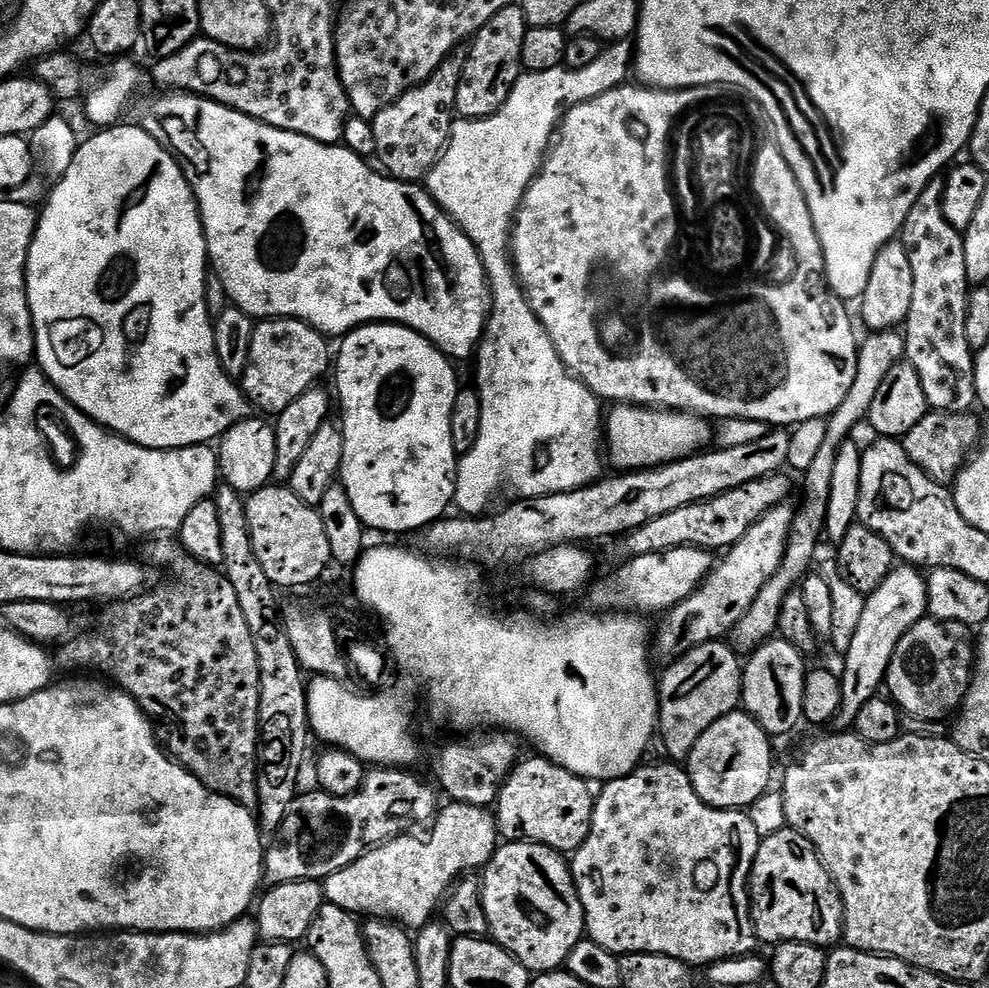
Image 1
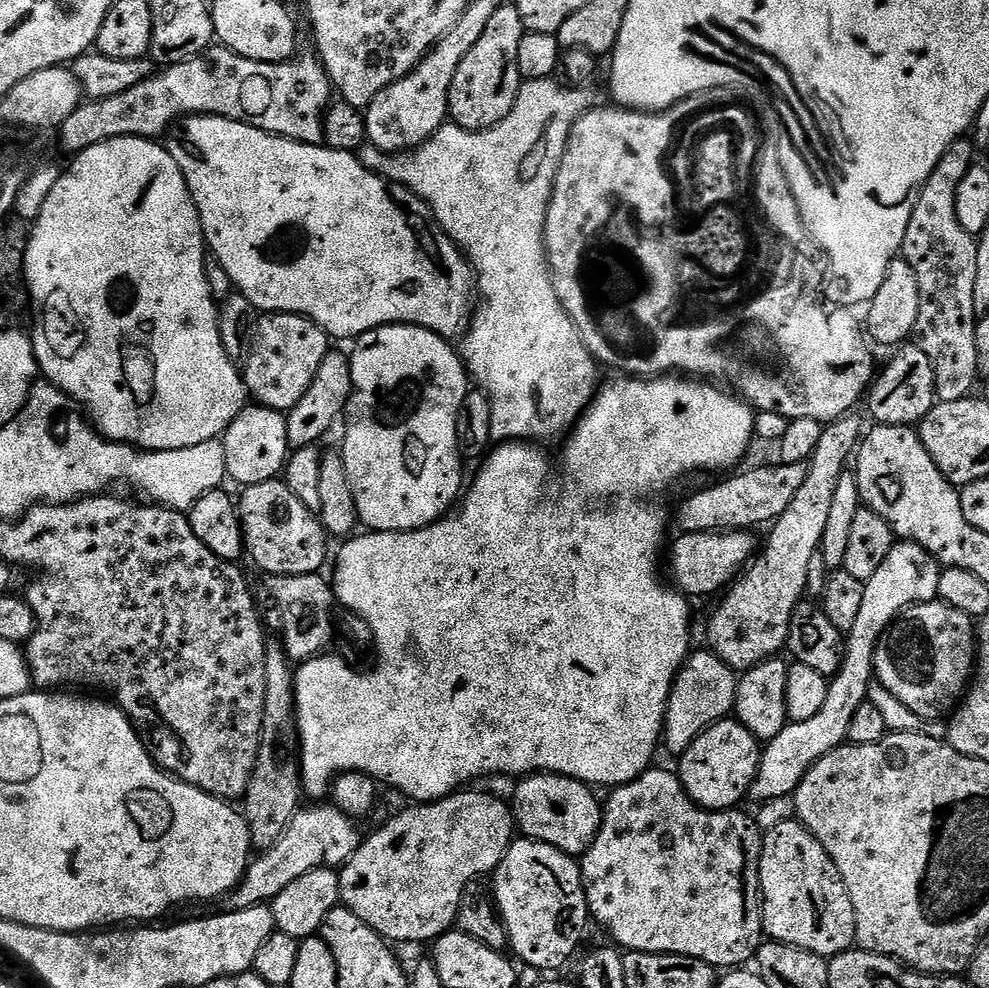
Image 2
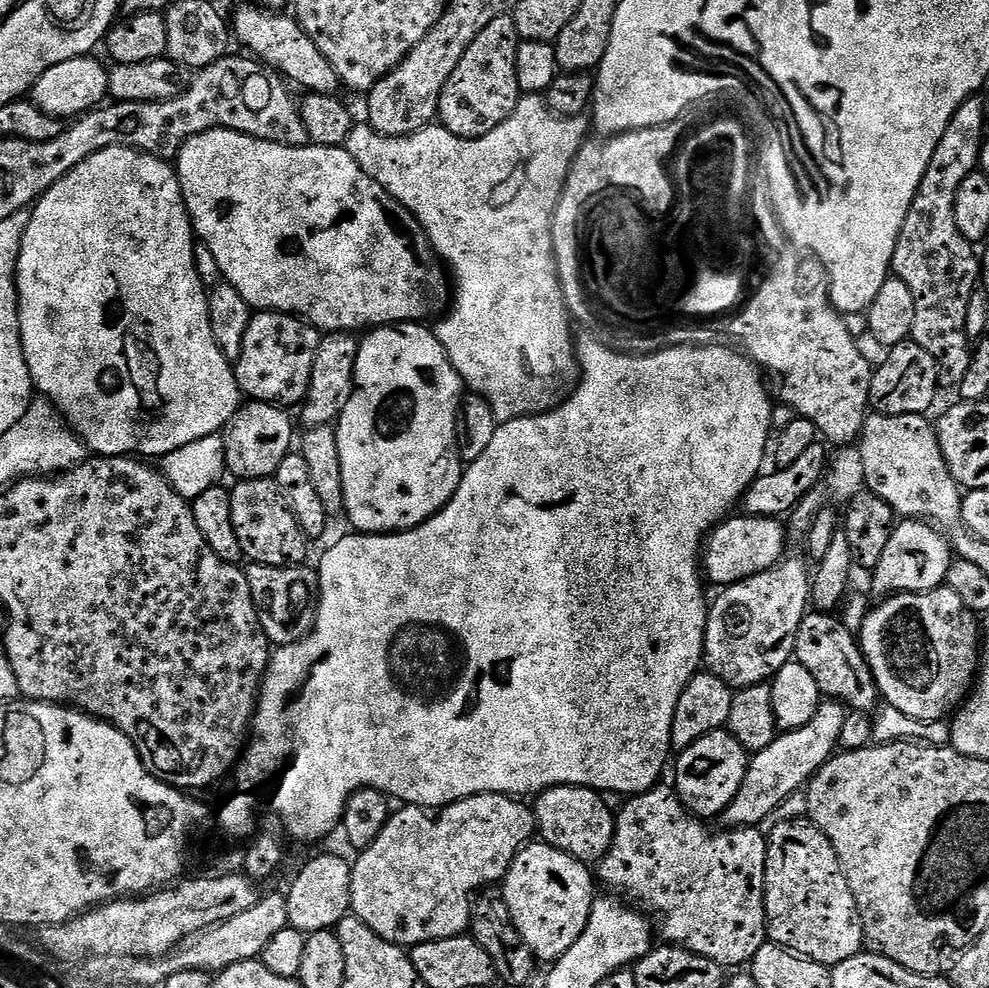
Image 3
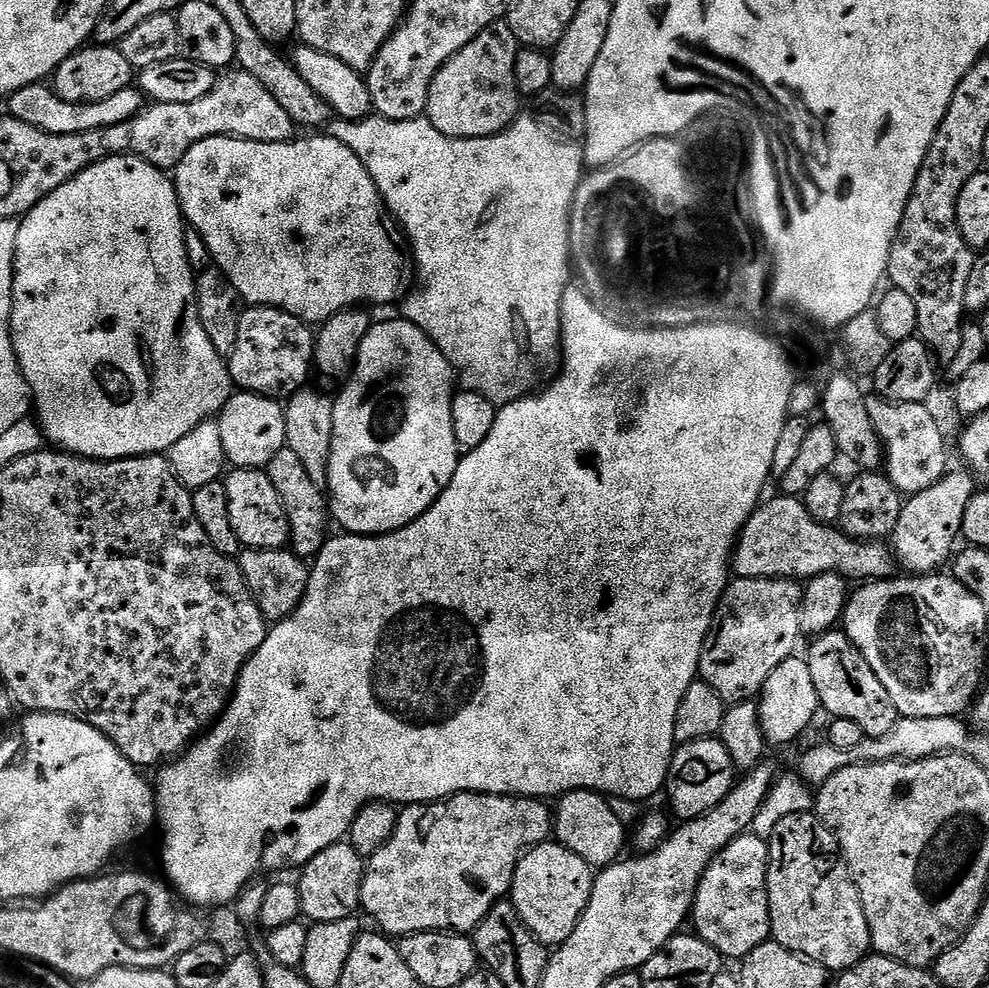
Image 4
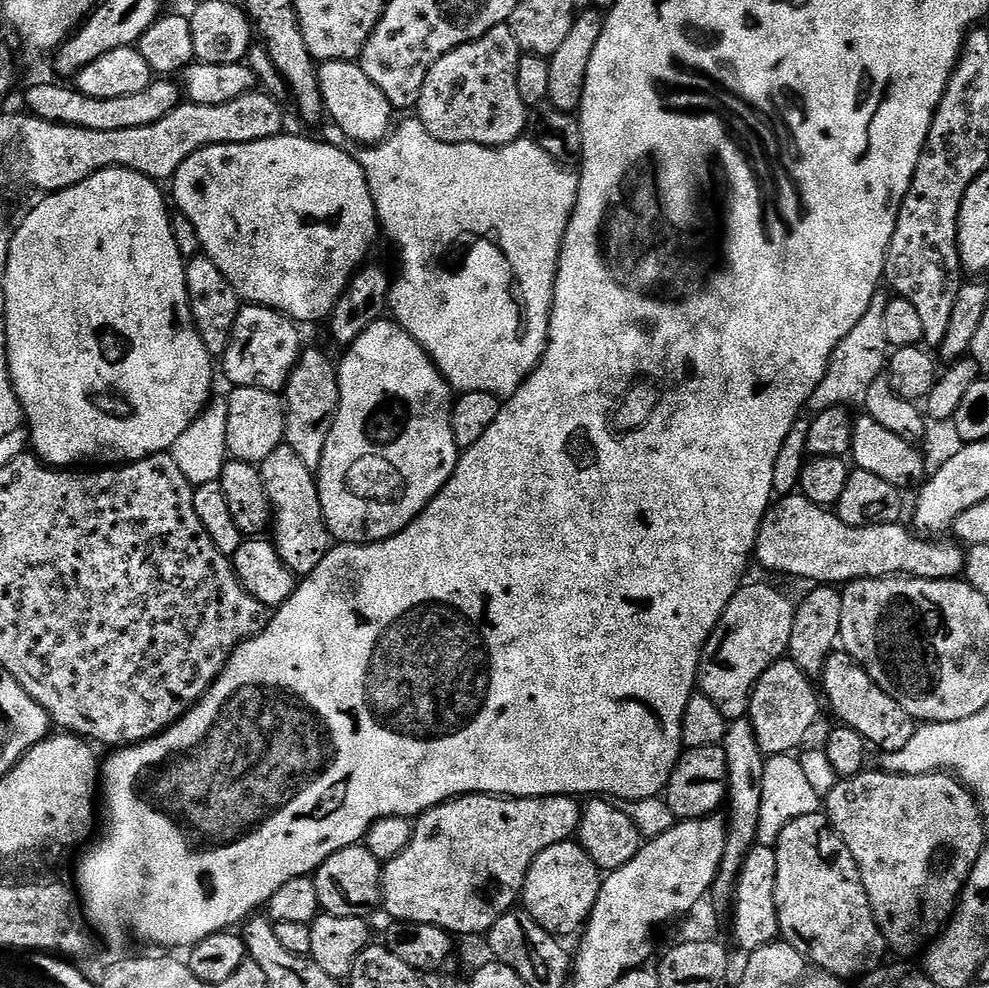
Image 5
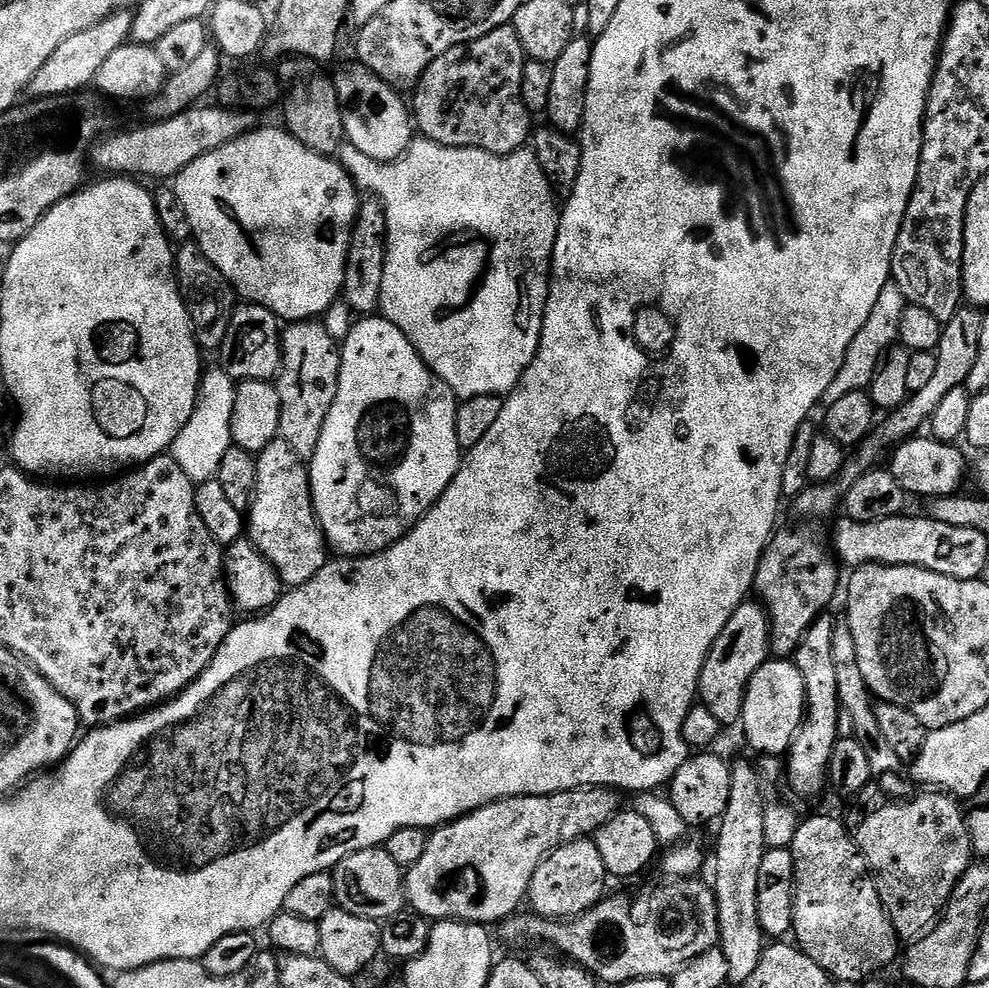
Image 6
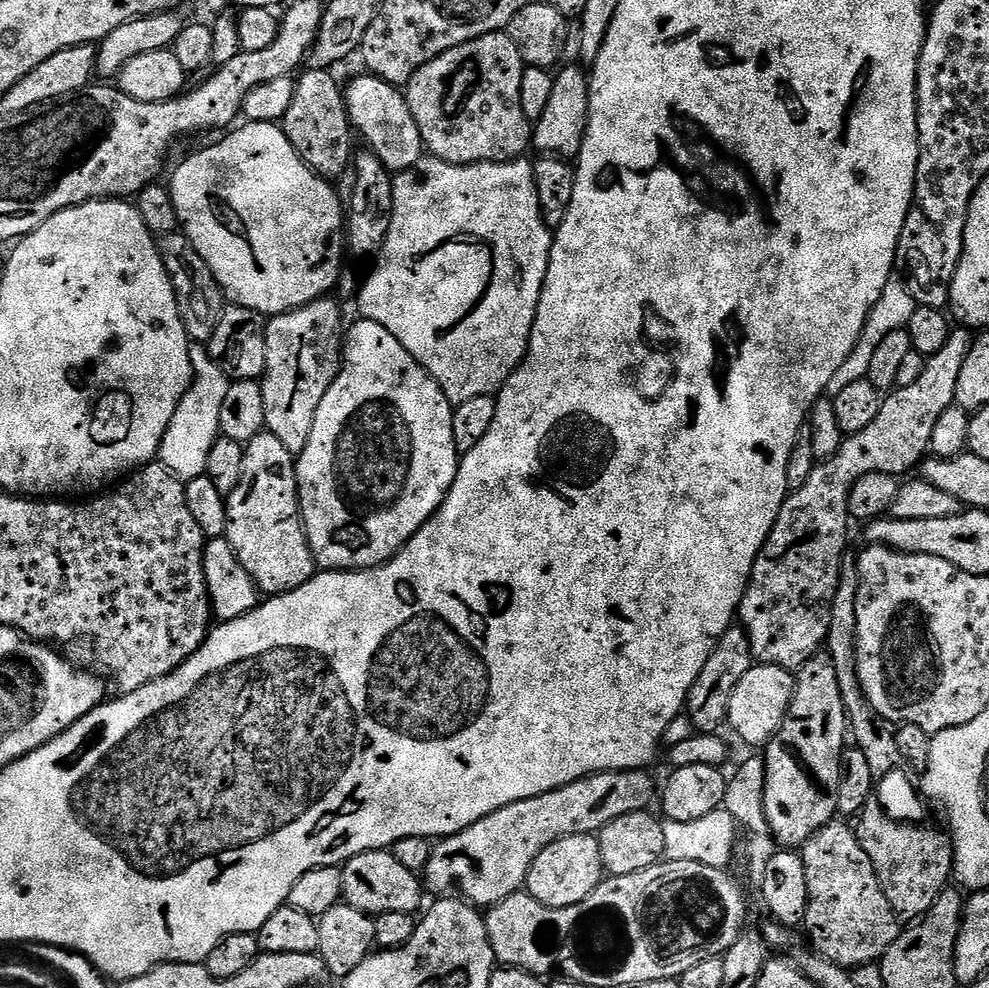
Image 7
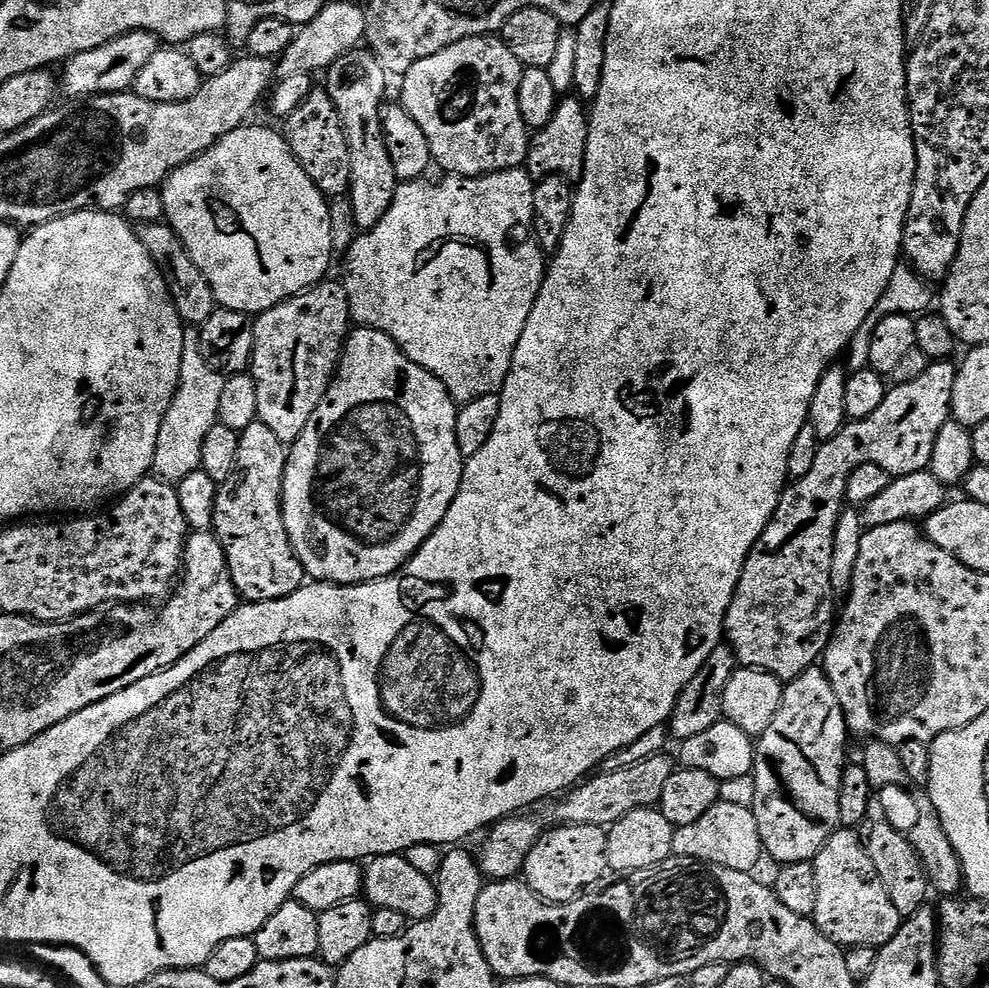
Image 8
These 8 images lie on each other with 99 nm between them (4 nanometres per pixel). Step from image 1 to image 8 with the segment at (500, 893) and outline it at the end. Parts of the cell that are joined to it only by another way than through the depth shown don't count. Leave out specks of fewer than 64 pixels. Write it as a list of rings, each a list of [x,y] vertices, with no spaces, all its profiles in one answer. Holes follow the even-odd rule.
[[[562,824],[545,831],[530,850],[522,879],[529,890],[549,904],[565,904],[599,885],[609,871],[606,858],[608,833],[598,824]],[[597,883],[597,884],[596,884]],[[592,884],[592,885],[591,885]]]

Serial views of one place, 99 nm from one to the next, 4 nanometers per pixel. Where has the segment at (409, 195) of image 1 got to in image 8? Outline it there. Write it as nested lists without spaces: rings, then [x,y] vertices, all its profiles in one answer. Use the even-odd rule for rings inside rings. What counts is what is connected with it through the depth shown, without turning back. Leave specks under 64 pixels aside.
[[[241,126],[235,128],[230,134],[226,134],[218,143],[206,150],[200,156],[195,156],[187,164],[175,168],[172,175],[164,181],[162,191],[164,194],[164,220],[182,238],[182,246],[194,258],[194,266],[202,270],[206,282],[210,282],[210,290],[214,290],[214,298],[221,308],[238,310],[248,313],[249,317],[255,318],[260,313],[278,306],[283,300],[297,296],[305,292],[307,288],[313,288],[315,284],[321,283],[332,264],[332,212],[328,209],[329,201],[320,193],[318,186],[310,182],[306,170],[294,158],[294,154],[288,148],[288,142],[279,131],[272,128],[248,128]]]

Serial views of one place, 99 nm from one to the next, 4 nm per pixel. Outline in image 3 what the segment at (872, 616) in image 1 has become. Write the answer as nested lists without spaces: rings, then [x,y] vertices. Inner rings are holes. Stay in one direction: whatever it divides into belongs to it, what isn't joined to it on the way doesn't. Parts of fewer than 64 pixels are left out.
[[[901,519],[890,534],[890,543],[878,566],[871,569],[872,592],[876,598],[887,598],[897,592],[929,592],[941,587],[948,579],[954,559],[954,549],[949,537],[927,520]],[[825,699],[818,706],[818,714],[814,714],[814,718],[806,722],[806,726],[793,732],[780,732],[776,740],[766,746],[766,750],[755,753],[748,761],[748,773],[738,794],[734,794],[734,802],[730,802],[730,806],[726,806],[722,814],[723,827],[759,826],[766,814],[774,814],[774,810],[778,810],[778,806],[786,802],[786,798],[801,791],[837,751],[848,713],[849,709],[840,701]]]

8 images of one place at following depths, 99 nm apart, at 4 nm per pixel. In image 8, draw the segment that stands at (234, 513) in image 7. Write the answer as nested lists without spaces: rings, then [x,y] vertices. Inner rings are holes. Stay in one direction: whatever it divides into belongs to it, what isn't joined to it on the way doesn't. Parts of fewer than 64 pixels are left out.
[[[259,422],[246,426],[246,430],[240,433],[238,462],[234,474],[230,474],[230,478],[226,478],[226,482],[216,489],[211,531],[216,533],[226,554],[230,578],[237,592],[248,602],[281,600],[294,594],[306,583],[304,567],[302,562],[298,562],[296,551],[286,534],[284,521],[284,471],[288,453],[289,449],[280,441],[278,434],[270,430],[270,426]]]

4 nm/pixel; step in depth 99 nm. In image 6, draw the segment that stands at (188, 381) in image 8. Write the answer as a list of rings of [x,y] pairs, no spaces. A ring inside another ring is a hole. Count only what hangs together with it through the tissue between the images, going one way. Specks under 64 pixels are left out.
[[[219,366],[205,367],[200,377],[200,389],[194,406],[194,414],[190,414],[190,422],[182,426],[178,438],[170,449],[170,454],[182,466],[186,478],[197,485],[207,480],[216,479],[218,466],[222,466],[222,457],[226,450],[233,448],[230,422],[234,414],[234,394],[237,381],[226,374]]]

